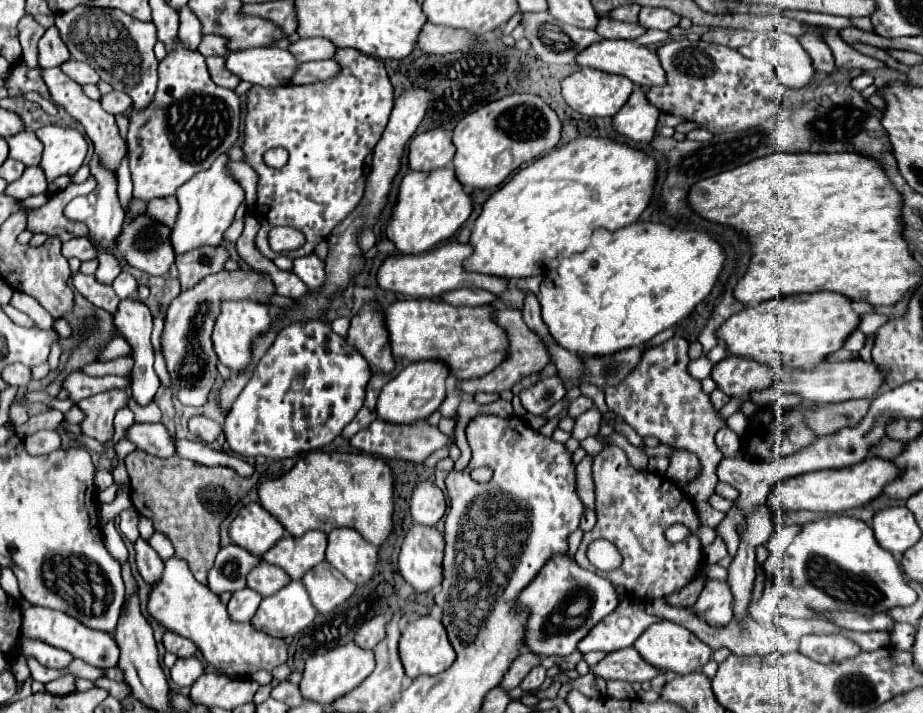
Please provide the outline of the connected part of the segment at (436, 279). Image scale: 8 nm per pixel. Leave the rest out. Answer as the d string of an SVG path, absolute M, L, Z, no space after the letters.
M447 241L441 247L435 247L421 255L391 255L385 259L385 263L379 267L377 281L383 289L393 293L405 293L411 297L439 297L445 291L453 291L459 287L477 287L487 289L493 295L503 295L509 289L507 279L493 279L493 275L473 275L467 273L461 267L461 261L465 261L471 255L469 243L459 241Z

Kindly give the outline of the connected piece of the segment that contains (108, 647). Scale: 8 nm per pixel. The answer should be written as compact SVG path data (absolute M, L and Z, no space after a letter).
M29 607L29 609L23 611L21 631L27 637L41 639L41 641L45 641L45 643L49 643L53 647L65 649L73 657L83 659L89 665L95 665L95 667L101 667L101 669L103 667L113 667L113 665L119 663L119 647L117 647L115 639L109 633L89 629L83 623L79 623L77 619L73 619L73 617L69 617L69 615L61 613L61 611L53 611L53 609L47 609L47 607Z

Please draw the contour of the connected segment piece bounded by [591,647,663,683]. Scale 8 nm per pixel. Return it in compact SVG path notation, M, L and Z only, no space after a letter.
M633 647L629 649L621 649L621 651L613 651L609 653L601 663L597 663L595 667L591 667L591 673L603 677L603 679L623 679L623 681L651 681L653 677L657 677L663 671L657 671L655 667L649 667L649 663L645 663L641 659L641 655L637 655L637 651Z

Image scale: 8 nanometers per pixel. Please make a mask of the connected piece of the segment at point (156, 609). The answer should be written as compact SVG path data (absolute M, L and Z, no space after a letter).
M181 559L165 561L165 573L149 597L149 613L169 631L191 639L203 653L205 661L229 677L251 677L259 669L273 671L287 663L287 643L253 629L251 623L233 623L225 605L207 587L193 579L187 563Z

